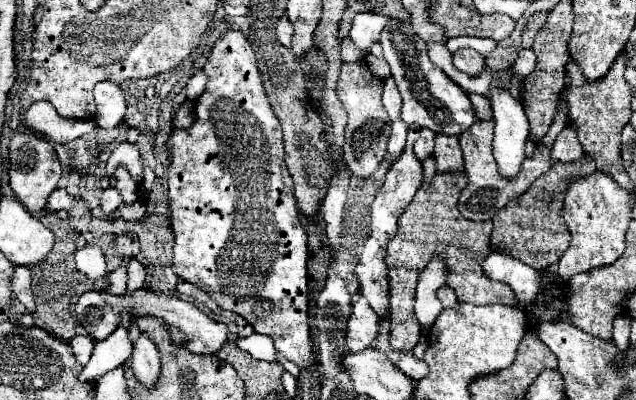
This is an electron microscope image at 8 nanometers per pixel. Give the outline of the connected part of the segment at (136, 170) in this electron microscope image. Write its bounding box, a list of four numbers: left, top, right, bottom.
[105,142,143,182]

